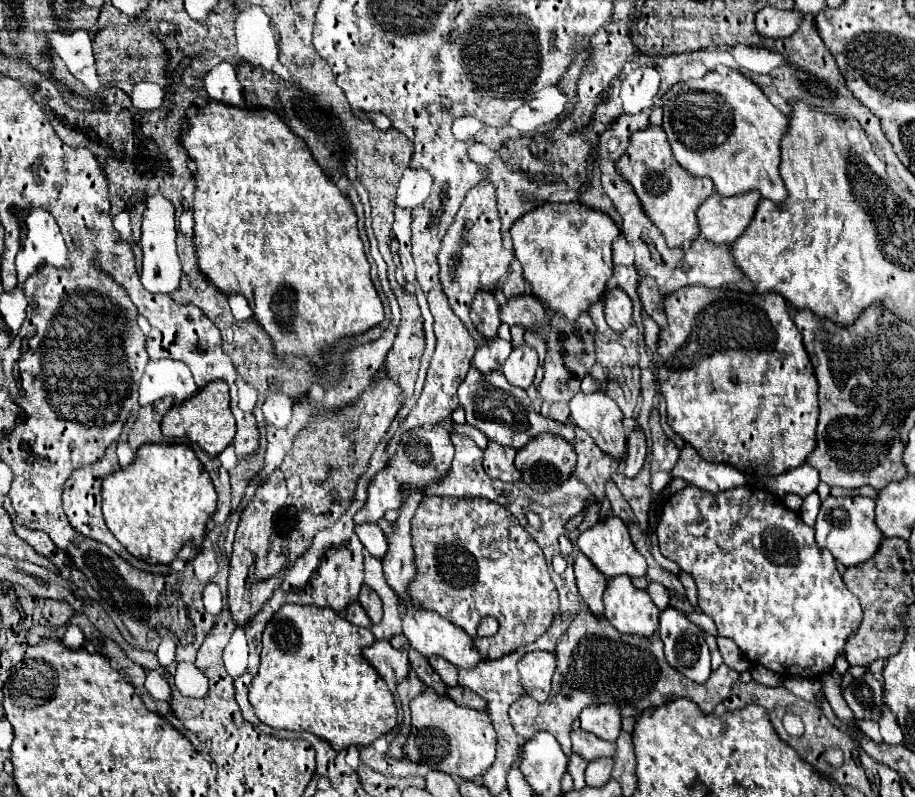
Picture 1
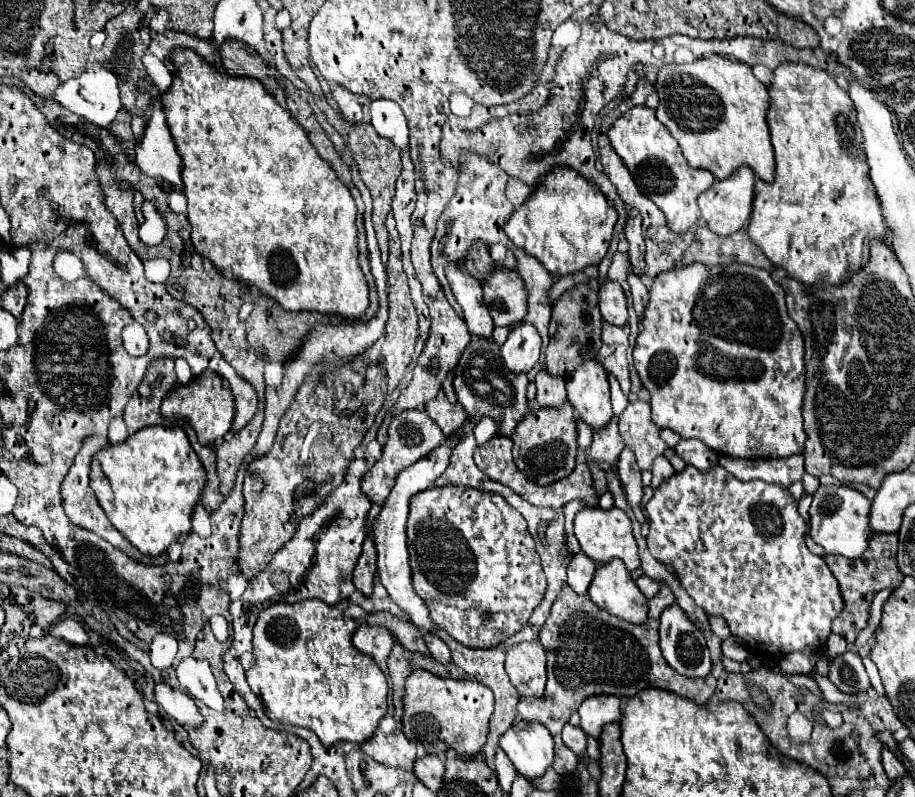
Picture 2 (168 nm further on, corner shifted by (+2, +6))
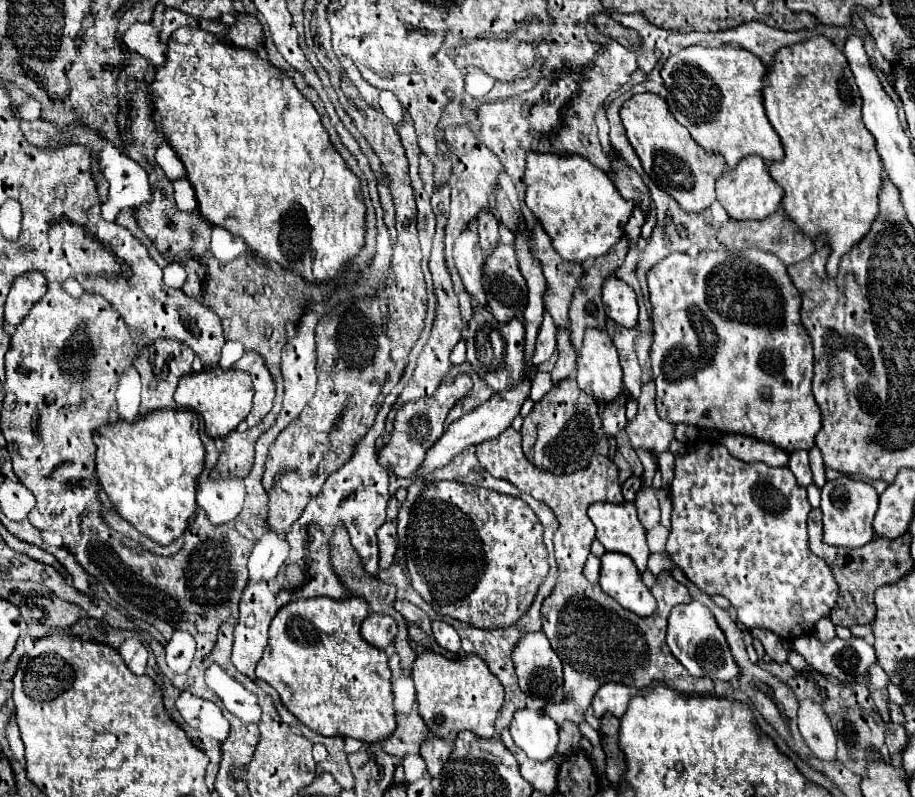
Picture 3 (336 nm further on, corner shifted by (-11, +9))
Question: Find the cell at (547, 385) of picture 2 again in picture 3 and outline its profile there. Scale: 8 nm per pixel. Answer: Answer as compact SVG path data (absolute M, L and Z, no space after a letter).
M567 329L559 331L557 333L557 363L555 363L555 369L551 373L553 385L563 381L563 379L571 379L575 375L575 365L577 365L575 361L577 361L577 353L573 351L573 347L569 343Z

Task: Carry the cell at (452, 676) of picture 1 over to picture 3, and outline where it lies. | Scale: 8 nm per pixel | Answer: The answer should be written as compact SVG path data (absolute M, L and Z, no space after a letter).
M433 621L433 637L435 637L435 641L443 649L447 649L451 653L461 653L459 635L457 635L457 631L449 623L445 623L445 621Z

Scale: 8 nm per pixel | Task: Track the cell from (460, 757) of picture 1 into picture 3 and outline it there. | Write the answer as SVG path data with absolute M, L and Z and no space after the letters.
M423 653L415 661L413 681L419 715L435 737L453 741L461 731L471 731L481 739L491 739L495 735L495 719L503 707L505 689L483 659L473 655L447 659L439 653Z

